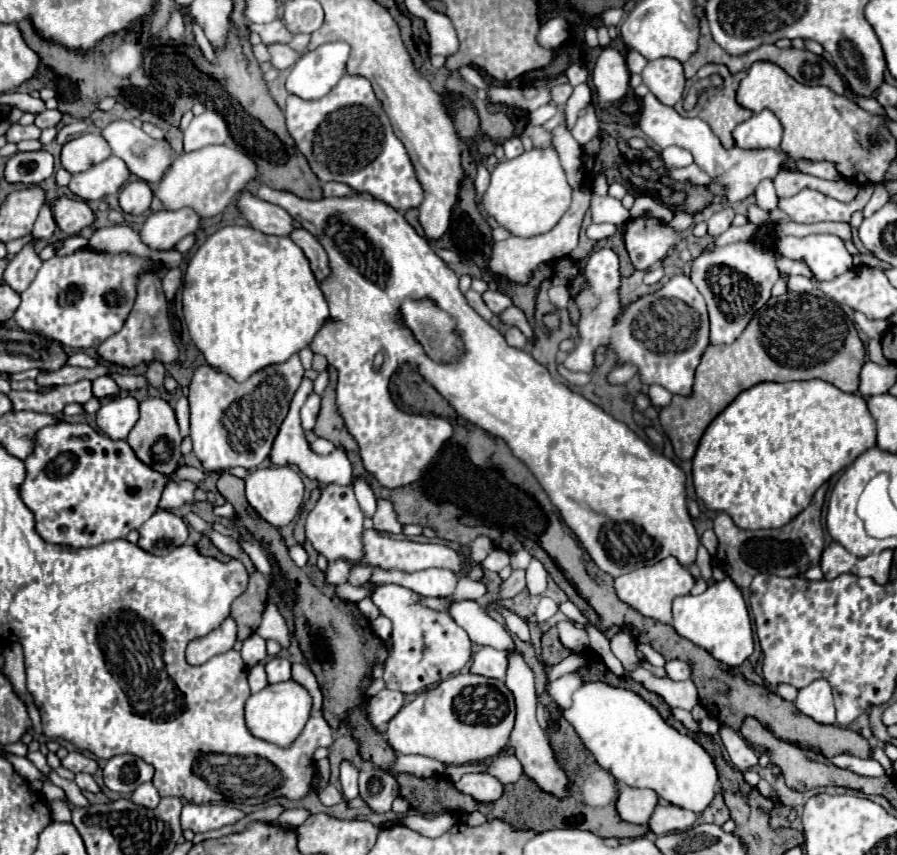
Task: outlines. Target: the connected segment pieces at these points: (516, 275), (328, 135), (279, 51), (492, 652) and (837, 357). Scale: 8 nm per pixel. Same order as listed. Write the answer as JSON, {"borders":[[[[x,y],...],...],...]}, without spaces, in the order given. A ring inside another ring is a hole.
{"borders":[[[[577,188],[573,192],[573,204],[571,208],[565,212],[565,216],[557,222],[555,228],[551,228],[545,234],[539,236],[531,236],[531,238],[519,238],[519,236],[511,236],[507,240],[495,242],[493,244],[493,252],[491,252],[491,262],[489,268],[505,278],[509,278],[511,282],[519,282],[525,284],[529,282],[533,270],[541,264],[541,262],[551,262],[551,260],[559,260],[567,254],[571,254],[571,250],[577,248],[579,244],[579,232],[581,232],[581,224],[583,224],[583,216],[591,206],[591,190],[587,188]]],[[[345,74],[321,100],[289,96],[285,118],[289,134],[321,182],[349,184],[359,194],[383,200],[399,212],[419,208],[423,202],[423,188],[415,176],[411,158],[365,78]]],[[[285,44],[269,46],[269,54],[271,54],[273,66],[277,66],[279,70],[291,68],[291,64],[295,64],[295,60],[299,60],[299,56],[303,56],[303,54],[295,52],[291,46],[285,46]]],[[[483,646],[473,656],[473,664],[469,668],[471,674],[479,674],[485,678],[497,678],[497,680],[505,680],[505,670],[507,670],[507,654],[491,646]]],[[[787,292],[771,298],[747,324],[743,334],[727,346],[709,346],[695,370],[695,388],[691,396],[673,396],[667,408],[661,408],[659,420],[669,436],[675,456],[691,460],[699,438],[709,422],[733,398],[759,382],[789,382],[819,378],[843,392],[859,388],[859,370],[865,362],[865,346],[849,316],[829,298],[813,294]]]]}

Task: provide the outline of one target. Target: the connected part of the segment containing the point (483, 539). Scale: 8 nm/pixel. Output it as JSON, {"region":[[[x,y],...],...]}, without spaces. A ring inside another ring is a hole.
{"region":[[[477,536],[471,544],[471,560],[481,562],[493,550],[493,542],[487,536]]]}

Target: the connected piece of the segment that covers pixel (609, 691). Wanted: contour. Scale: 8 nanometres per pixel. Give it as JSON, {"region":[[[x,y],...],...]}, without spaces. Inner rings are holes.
{"region":[[[587,682],[573,694],[573,706],[563,712],[563,718],[573,724],[585,746],[593,752],[597,764],[607,772],[611,772],[617,778],[617,782],[635,788],[651,788],[673,806],[697,814],[703,812],[713,802],[715,786],[719,782],[713,758],[705,752],[705,748],[695,738],[687,734],[679,734],[675,728],[665,724],[659,712],[647,702],[643,702],[637,694],[623,688],[607,686],[603,682]]]}

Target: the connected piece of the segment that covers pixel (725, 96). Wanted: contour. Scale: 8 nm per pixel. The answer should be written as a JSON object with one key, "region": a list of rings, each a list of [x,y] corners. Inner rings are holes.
{"region":[[[729,76],[725,78],[725,84],[721,88],[715,88],[711,92],[711,96],[707,96],[705,100],[701,100],[693,112],[685,112],[681,102],[675,106],[675,110],[681,116],[699,116],[701,120],[705,120],[711,130],[717,134],[717,138],[721,140],[721,144],[725,148],[733,148],[733,138],[731,132],[739,122],[745,122],[753,112],[747,108],[741,108],[735,100],[735,88],[737,88],[739,76]]]}

